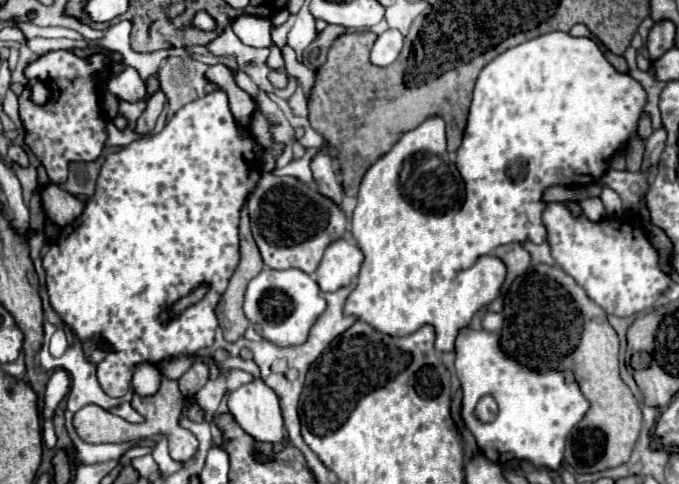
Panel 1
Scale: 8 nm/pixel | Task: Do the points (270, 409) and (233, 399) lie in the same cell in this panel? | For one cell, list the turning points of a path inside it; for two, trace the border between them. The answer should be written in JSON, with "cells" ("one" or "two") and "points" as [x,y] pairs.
{"cells":"one","points":[[269,408]]}

